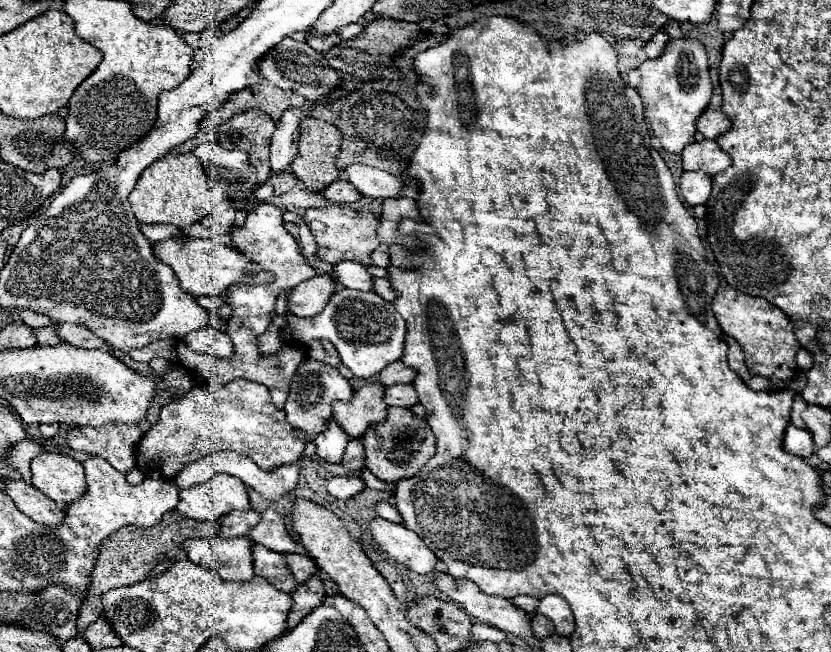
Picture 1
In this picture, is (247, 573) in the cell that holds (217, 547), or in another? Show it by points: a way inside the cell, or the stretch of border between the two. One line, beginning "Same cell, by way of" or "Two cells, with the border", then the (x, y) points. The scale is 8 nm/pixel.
Same cell, by way of (243, 561)

